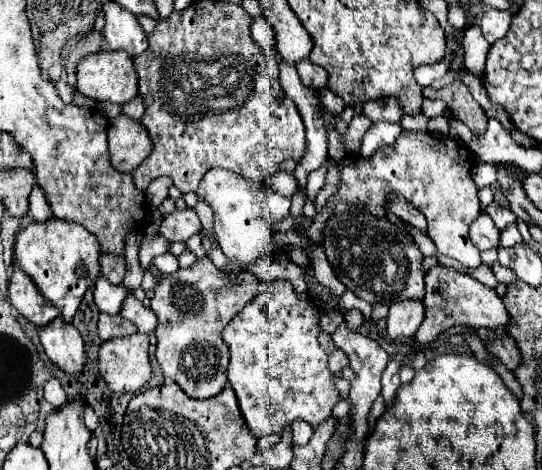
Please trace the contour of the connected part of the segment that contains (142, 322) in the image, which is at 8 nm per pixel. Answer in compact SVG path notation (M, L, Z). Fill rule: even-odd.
M132 293L124 299L120 315L128 321L132 321L140 333L150 333L156 327L156 321L150 321L150 309L146 309Z

